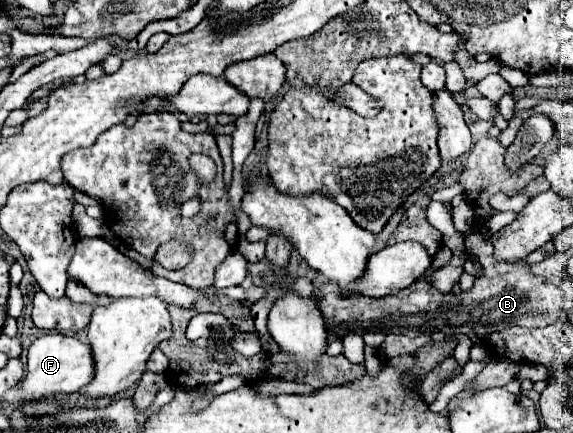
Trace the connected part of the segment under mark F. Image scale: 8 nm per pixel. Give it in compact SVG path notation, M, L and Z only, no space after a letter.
M44 334L28 350L28 374L20 382L22 402L40 402L46 398L56 398L58 394L72 394L82 388L94 376L94 362L88 344L82 344L74 336L64 334Z

